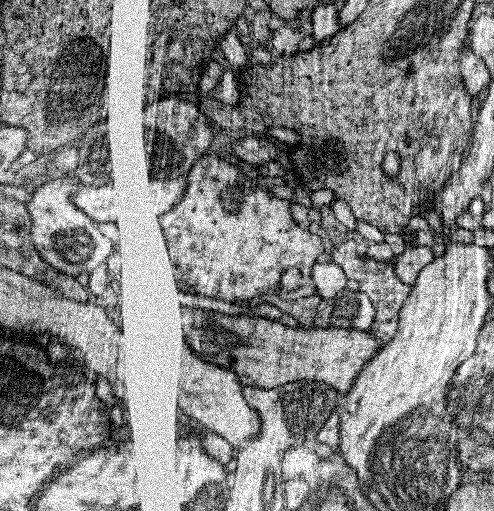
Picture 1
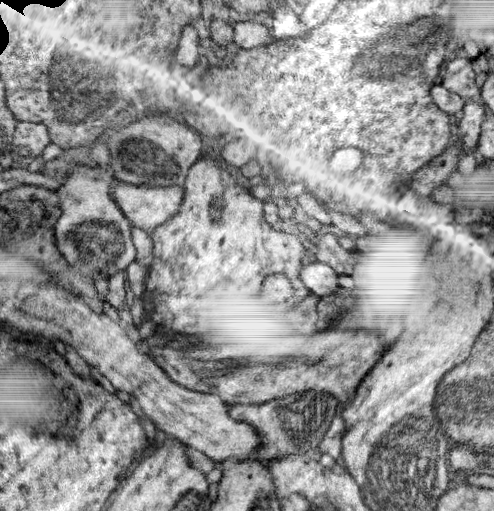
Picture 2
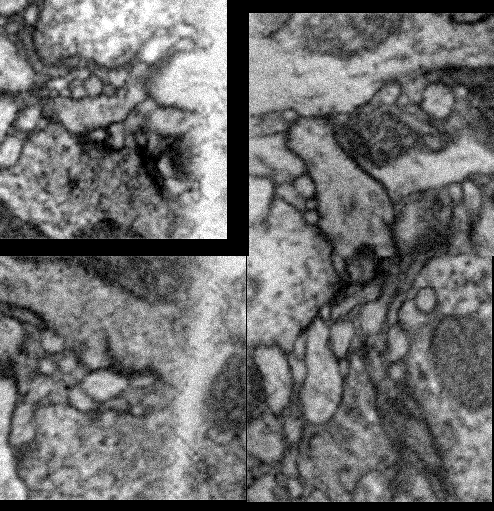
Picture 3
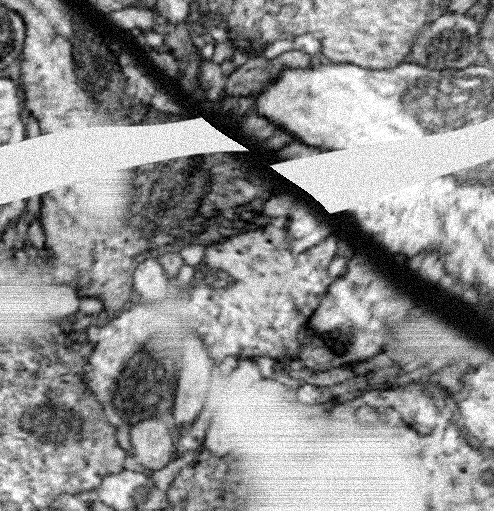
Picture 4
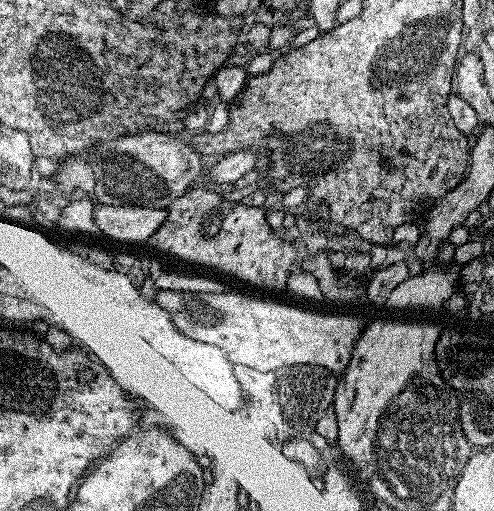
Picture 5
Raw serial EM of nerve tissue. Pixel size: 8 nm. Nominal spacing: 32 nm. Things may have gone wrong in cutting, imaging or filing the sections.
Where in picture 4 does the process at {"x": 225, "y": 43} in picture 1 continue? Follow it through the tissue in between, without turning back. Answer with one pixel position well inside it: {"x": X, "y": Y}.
{"x": 60, "y": 300}

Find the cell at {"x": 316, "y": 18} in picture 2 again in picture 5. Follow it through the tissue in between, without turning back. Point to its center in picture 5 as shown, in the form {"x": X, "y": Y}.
{"x": 348, "y": 11}

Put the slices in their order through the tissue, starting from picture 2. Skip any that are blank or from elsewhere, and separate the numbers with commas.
2, 1, 5, 3, 4

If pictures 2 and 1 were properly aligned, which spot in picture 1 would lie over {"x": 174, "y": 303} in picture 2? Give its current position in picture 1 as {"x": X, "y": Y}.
{"x": 201, "y": 271}

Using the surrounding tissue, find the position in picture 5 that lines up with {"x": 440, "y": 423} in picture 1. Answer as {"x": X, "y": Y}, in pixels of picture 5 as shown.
{"x": 437, "y": 393}

